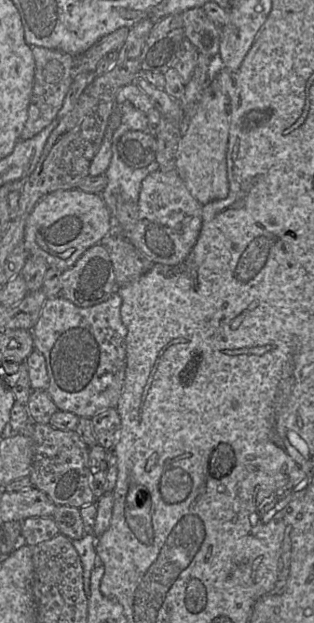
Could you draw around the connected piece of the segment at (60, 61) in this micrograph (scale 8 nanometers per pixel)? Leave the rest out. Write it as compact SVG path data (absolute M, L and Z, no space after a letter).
M121 27L100 38L88 50L71 55L58 49L32 46L35 61L35 75L32 95L28 107L28 117L19 139L29 139L48 126L60 110L66 93L74 79L81 73L94 72L100 60L111 51L118 51L125 42L130 28Z

